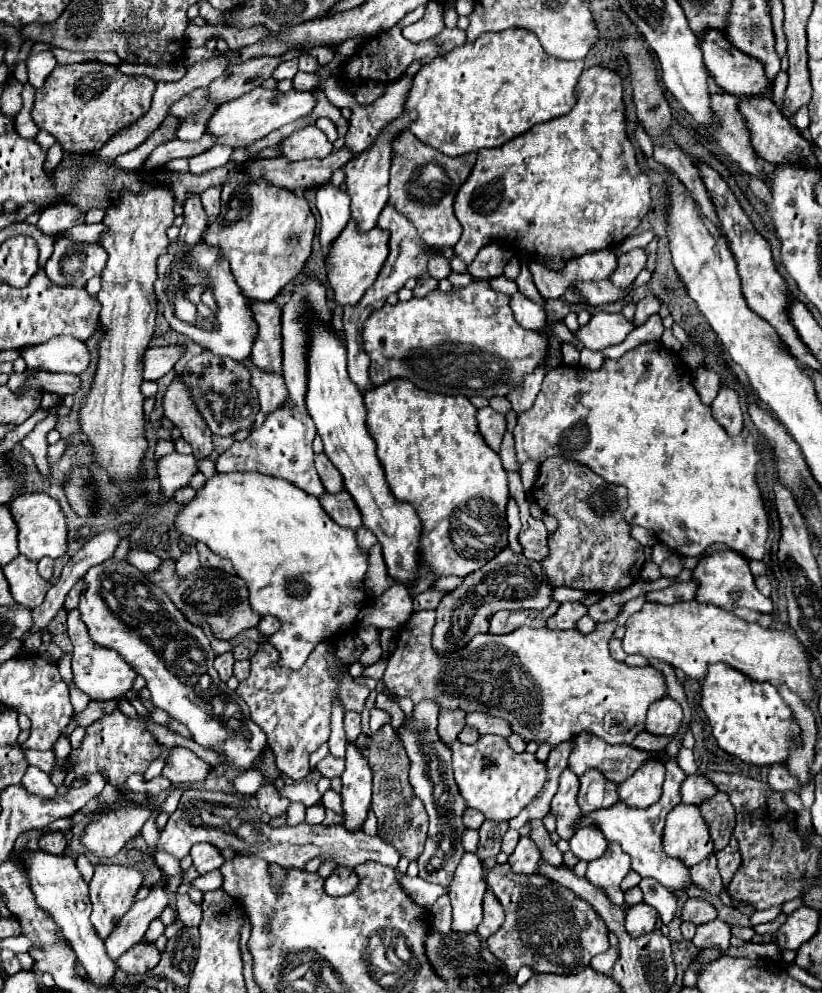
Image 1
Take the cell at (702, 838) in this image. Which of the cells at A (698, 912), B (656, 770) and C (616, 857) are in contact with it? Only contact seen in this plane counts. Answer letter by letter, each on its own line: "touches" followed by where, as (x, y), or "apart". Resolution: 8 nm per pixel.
A: apart
B: apart
C: apart

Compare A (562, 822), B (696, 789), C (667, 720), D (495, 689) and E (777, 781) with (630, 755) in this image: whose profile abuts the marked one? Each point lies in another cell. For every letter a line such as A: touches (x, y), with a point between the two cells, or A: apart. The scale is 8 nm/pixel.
A: touches (573, 771)
B: apart
C: apart
D: touches (601, 738)
E: apart

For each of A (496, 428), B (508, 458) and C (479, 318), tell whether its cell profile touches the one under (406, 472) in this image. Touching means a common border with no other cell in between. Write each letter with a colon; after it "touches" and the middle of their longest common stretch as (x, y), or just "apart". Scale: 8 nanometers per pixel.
A: touches (483, 436)
B: touches (501, 462)
C: touches (421, 387)

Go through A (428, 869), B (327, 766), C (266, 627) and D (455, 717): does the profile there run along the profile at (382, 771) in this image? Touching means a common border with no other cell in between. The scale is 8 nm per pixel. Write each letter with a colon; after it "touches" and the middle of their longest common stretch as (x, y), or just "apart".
A: touches (418, 797)
B: apart
C: apart
D: apart

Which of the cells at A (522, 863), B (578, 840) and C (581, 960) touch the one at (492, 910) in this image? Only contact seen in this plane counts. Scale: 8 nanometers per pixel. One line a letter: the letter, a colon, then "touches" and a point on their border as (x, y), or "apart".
A: apart
B: apart
C: touches (503, 910)

